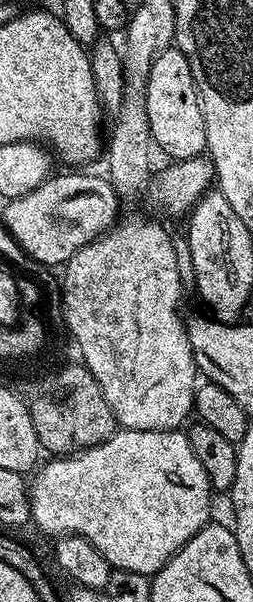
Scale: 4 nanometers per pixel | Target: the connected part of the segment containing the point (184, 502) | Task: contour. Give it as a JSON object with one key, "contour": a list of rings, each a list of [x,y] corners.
{"contour":[[[120,428],[107,441],[94,445],[92,449],[56,456],[45,465],[34,474],[35,481],[33,477],[29,489],[33,525],[41,532],[48,533],[51,539],[69,533],[89,539],[89,543],[93,543],[93,547],[105,555],[112,569],[154,575],[176,551],[185,547],[189,539],[193,539],[193,535],[197,535],[197,531],[201,531],[212,520],[213,490],[205,475],[205,467],[201,467],[197,455],[193,455],[193,447],[189,447],[189,439],[183,431]]]}

